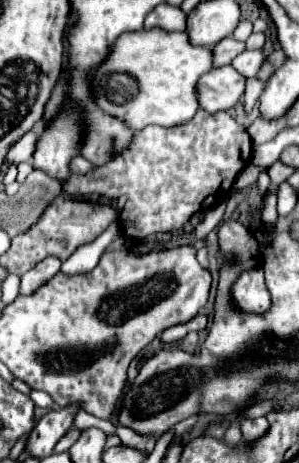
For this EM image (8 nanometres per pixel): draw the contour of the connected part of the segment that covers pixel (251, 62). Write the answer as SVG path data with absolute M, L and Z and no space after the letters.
M255 49L255 51L243 51L233 59L233 67L245 75L245 77L255 77L261 69L261 63L265 63L265 51Z

